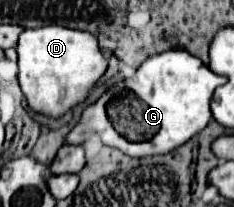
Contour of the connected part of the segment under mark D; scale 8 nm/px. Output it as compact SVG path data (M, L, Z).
M64 26L24 30L16 50L20 66L18 80L28 106L48 118L60 118L74 106L82 104L108 68L108 62L90 32L70 30Z

